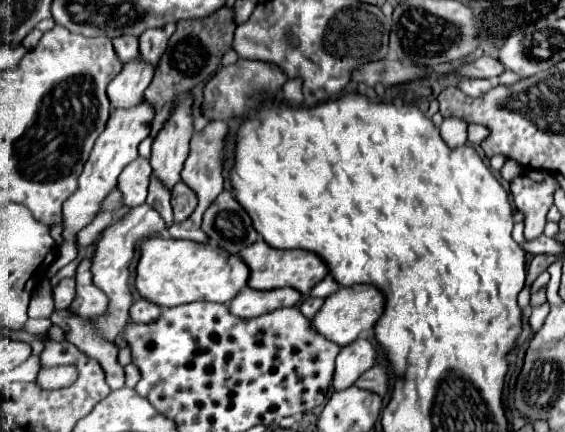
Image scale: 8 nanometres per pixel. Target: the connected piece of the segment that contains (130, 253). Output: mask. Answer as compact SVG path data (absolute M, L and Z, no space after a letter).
M146 203L140 205L140 207L132 207L122 221L118 221L118 223L110 225L108 229L104 229L102 239L98 241L96 253L92 257L92 275L94 275L96 287L100 287L110 297L110 313L104 315L104 317L94 317L94 323L100 327L100 331L106 335L108 341L114 341L116 335L128 323L128 309L132 305L128 279L130 279L130 261L134 257L134 243L136 243L136 239L162 235L164 231L166 231L164 221Z

